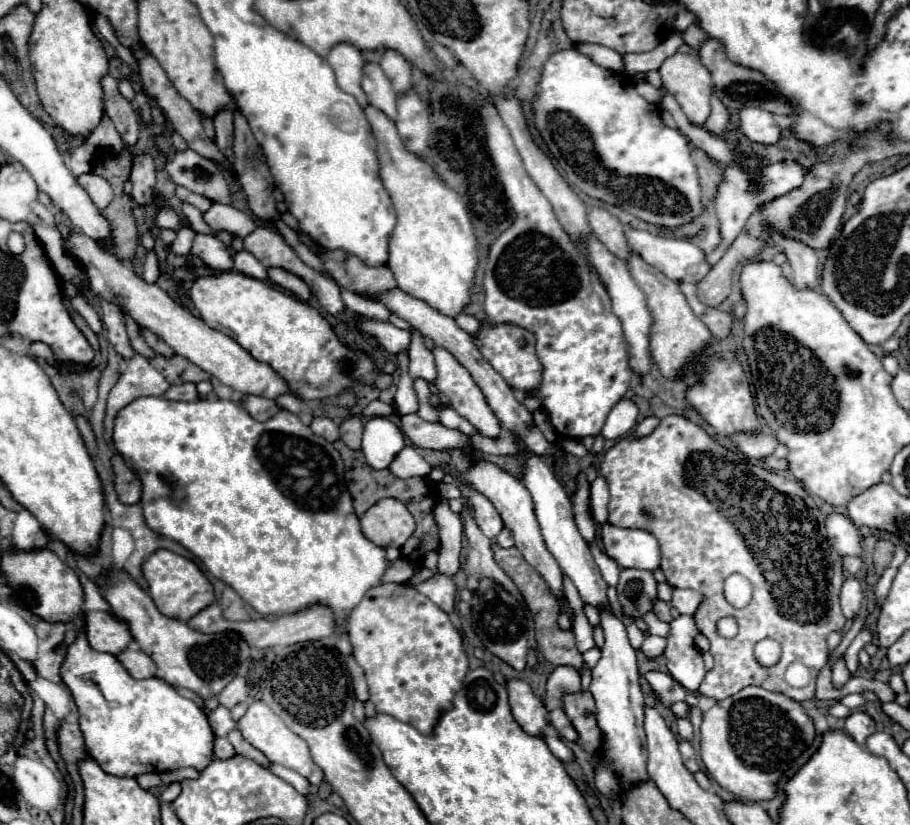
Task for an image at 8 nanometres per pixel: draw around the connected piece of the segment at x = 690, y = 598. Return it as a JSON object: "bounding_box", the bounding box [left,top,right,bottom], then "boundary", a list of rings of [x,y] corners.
{"bounding_box":[668,588,700,614],"boundary":[[[674,588],[672,600],[668,604],[674,606],[680,614],[694,614],[696,612],[696,606],[700,604],[700,594],[696,594],[696,590]]]}

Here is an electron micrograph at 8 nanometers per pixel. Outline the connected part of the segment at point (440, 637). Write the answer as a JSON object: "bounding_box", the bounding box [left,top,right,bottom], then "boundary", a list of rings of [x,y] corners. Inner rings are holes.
{"bounding_box":[348,584,468,734],"boundary":[[[378,584],[370,588],[362,602],[350,612],[348,636],[352,654],[364,670],[370,700],[376,710],[412,724],[422,734],[432,734],[438,716],[452,706],[452,698],[460,690],[468,672],[468,656],[462,646],[462,636],[450,622],[448,614],[408,584]]]}

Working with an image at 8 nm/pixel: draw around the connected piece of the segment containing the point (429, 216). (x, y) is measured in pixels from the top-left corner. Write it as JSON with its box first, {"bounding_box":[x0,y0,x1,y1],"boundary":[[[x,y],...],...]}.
{"bounding_box":[366,106,480,318],"boundary":[[[368,106],[366,118],[372,126],[372,132],[378,140],[378,158],[380,158],[380,178],[384,182],[384,188],[388,190],[394,210],[398,214],[396,228],[390,236],[390,258],[388,258],[388,268],[394,272],[398,288],[404,290],[406,294],[424,300],[430,304],[434,310],[438,310],[444,316],[456,318],[460,312],[464,312],[466,306],[470,306],[472,300],[472,286],[474,286],[474,276],[476,268],[480,262],[480,252],[478,252],[478,240],[476,240],[476,230],[472,226],[468,206],[464,198],[446,186],[438,174],[432,170],[430,164],[426,164],[422,158],[416,158],[414,154],[408,154],[400,142],[400,136],[396,132],[396,124],[388,120],[380,110],[374,106]]]}

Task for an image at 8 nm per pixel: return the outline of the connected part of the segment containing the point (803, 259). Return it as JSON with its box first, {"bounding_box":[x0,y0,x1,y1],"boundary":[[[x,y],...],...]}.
{"bounding_box":[772,234,818,290],"boundary":[[[780,234],[772,236],[774,244],[780,246],[780,250],[786,254],[790,266],[792,266],[792,286],[798,290],[802,288],[818,288],[818,256],[814,250],[808,250],[808,246],[800,246],[800,242],[792,242],[790,238],[784,238]]]}

